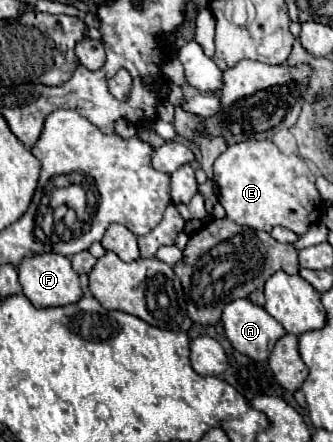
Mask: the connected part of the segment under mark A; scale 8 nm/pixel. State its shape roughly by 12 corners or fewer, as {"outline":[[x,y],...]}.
{"outline":[[245,298],[221,320],[231,346],[265,362],[285,336],[273,316]]}

